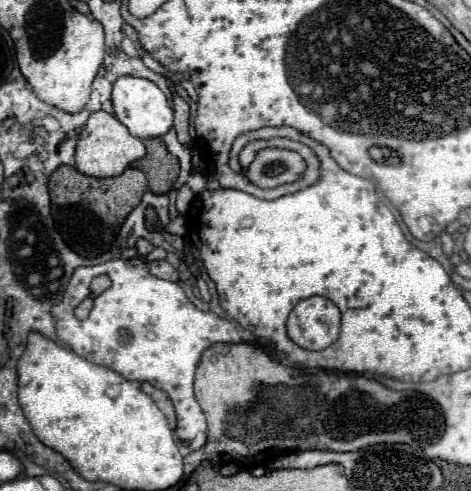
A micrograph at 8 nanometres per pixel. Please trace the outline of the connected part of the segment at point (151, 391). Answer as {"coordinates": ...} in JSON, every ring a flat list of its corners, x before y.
{"coordinates":[[141,383,141,389,155,401,155,405,167,415,167,419,169,419,169,425,171,427,175,427,175,409,173,409,173,403,171,403,171,399,161,391,161,389,157,389,157,387,153,387,151,383]]}

